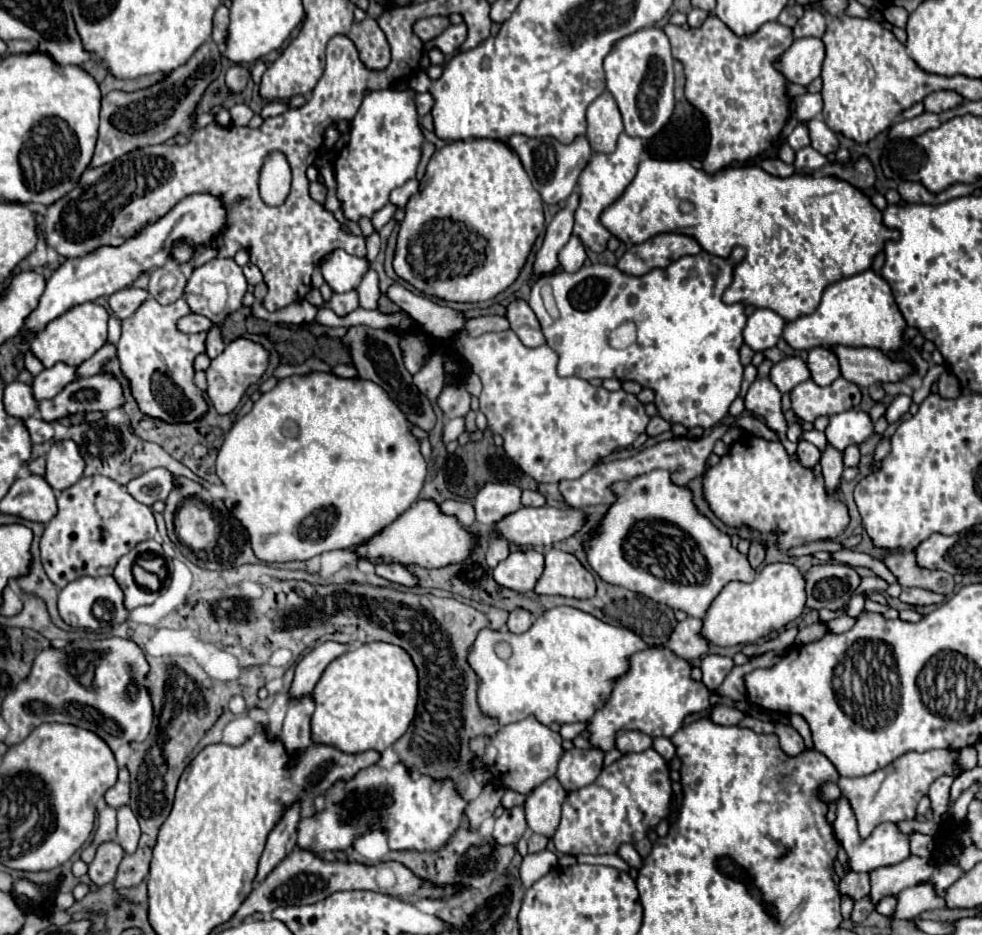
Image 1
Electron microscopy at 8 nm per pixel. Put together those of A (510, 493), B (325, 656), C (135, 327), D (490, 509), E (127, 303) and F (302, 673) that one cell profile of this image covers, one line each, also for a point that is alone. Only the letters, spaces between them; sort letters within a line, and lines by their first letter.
A D
B F
C
E

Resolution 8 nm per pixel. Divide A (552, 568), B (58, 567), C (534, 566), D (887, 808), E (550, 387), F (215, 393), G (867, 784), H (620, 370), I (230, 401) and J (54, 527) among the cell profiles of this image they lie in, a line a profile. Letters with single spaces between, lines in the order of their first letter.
A
B J
C
D G
E
F I
H

